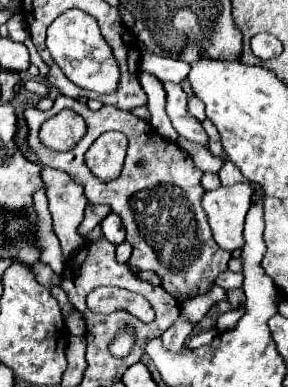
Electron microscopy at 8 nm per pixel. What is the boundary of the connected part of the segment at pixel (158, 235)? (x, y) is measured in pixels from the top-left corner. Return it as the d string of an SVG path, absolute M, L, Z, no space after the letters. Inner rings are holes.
M63 94L55 98L55 106L51 110L41 111L33 106L25 108L25 122L29 128L27 144L37 154L41 164L67 172L77 184L83 186L85 196L91 204L109 204L111 210L121 216L127 230L127 242L133 246L131 266L155 272L161 278L163 290L173 294L179 304L209 292L217 274L227 270L231 254L223 252L211 236L209 220L205 218L205 210L201 206L201 198L205 194L205 188L201 186L203 170L195 166L185 150L181 150L175 142L161 138L157 132L153 132L149 122L137 118L131 112L113 106L103 106L93 112L79 100ZM63 108L75 110L85 118L87 134L73 150L53 152L39 142L37 132L47 118L55 116ZM103 130L119 130L129 138L123 172L117 180L111 180L107 184L99 182L83 162L83 154L103 134Z

